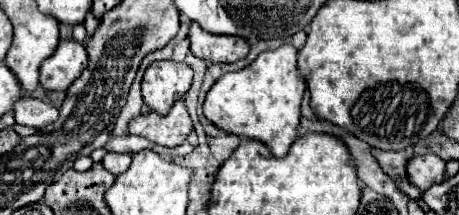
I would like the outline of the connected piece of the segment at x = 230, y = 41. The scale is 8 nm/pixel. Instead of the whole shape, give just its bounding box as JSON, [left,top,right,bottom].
[188,22,250,62]

